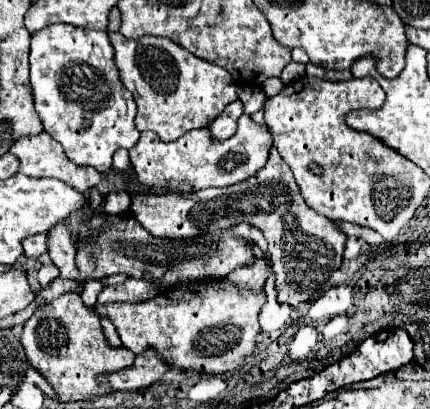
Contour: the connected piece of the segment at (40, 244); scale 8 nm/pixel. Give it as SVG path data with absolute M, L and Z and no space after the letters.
M32 235L22 245L24 245L24 255L26 257L38 259L46 253L46 235Z

